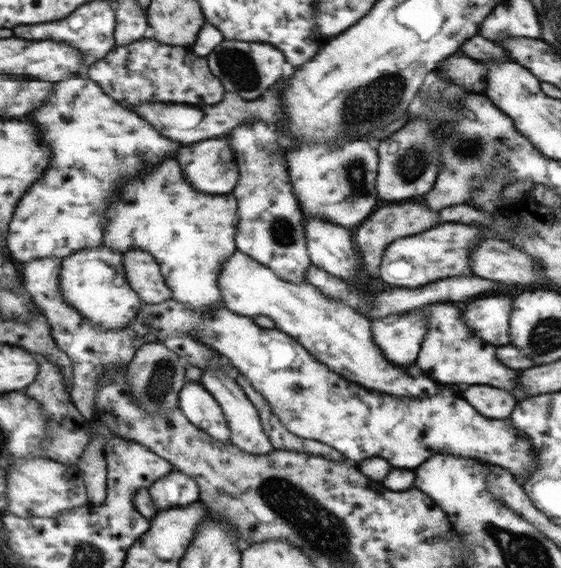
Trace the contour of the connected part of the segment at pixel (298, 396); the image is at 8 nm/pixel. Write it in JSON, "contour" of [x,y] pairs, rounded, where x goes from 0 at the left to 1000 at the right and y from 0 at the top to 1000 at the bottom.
{"contour":[[[105,452],[62,456],[43,465],[41,484],[46,509],[89,567],[102,609],[130,632],[134,658],[127,702],[146,731],[153,732],[153,738],[164,741],[171,734],[169,715],[180,660],[191,660],[189,653],[205,653],[212,643],[226,648],[255,607],[289,602],[310,586],[319,586],[374,607],[392,627],[403,630],[408,641],[439,665],[449,685],[472,702],[481,724],[504,746],[506,755],[531,769],[563,773],[570,780],[581,780],[581,783],[595,787],[599,794],[606,794],[617,808],[645,812],[656,805],[677,805],[699,824],[736,829],[761,813],[759,808],[770,801],[781,798],[818,801],[895,822],[914,836],[923,852],[939,842],[947,826],[952,826],[955,803],[947,792],[945,778],[920,759],[906,736],[866,738],[866,734],[852,731],[831,706],[806,699],[802,688],[791,688],[791,695],[766,695],[766,702],[756,702],[756,699],[738,702],[738,706],[709,702],[709,710],[706,710],[706,699],[699,699],[699,695],[656,688],[642,678],[617,671],[599,655],[588,653],[586,646],[574,637],[560,632],[522,593],[492,577],[460,576],[460,570],[453,570],[446,558],[406,548],[399,532],[381,533],[381,539],[373,540],[367,549],[339,549],[332,546],[326,533],[308,525],[292,533],[257,533],[246,560],[223,579],[175,579],[112,525],[112,516],[109,516],[111,465],[112,456]]]}

